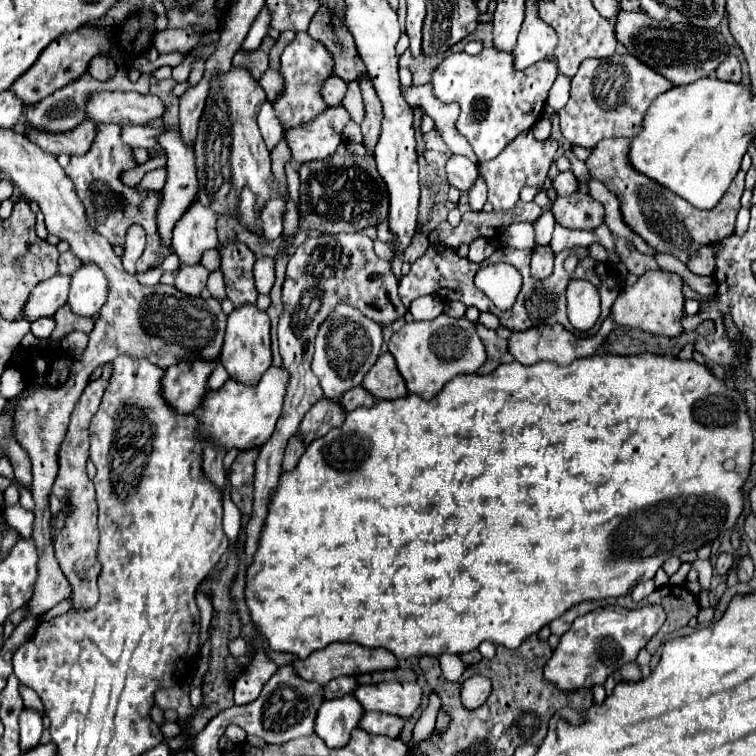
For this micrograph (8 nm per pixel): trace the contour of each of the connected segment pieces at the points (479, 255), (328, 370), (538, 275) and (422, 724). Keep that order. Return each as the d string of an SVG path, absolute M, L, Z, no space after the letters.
M479 236L479 238L475 238L473 242L471 242L471 248L469 248L469 258L473 260L473 262L483 262L485 258L489 258L493 252L497 250L497 246L495 246L495 242L493 240L487 240L487 238L483 238L483 236Z
M339 304L335 312L321 324L319 336L315 340L315 354L313 354L313 372L319 378L319 384L327 398L337 400L343 392L359 386L367 374L367 370L375 364L383 344L381 326L375 324L371 318L361 314L357 308Z
M535 248L533 250L533 258L531 258L531 276L535 280L545 280L551 276L553 272L553 250L547 248Z
M435 693L431 694L426 710L422 713L413 730L412 739L416 745L429 737L434 730L440 707L441 701L438 695Z

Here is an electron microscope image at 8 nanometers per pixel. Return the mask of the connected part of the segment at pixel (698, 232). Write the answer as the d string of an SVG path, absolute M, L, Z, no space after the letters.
M627 138L603 140L593 148L593 152L585 160L585 164L589 168L591 178L603 182L619 198L623 220L651 248L673 254L681 262L687 262L699 248L719 242L733 234L735 216L737 216L737 210L741 208L739 200L743 194L743 180L745 180L743 170L737 172L735 180L731 182L731 188L727 190L727 194L723 196L723 200L719 200L719 204L715 208L699 210L699 208L691 206L687 200L683 200L681 196L677 196L675 192L671 192L669 188L661 186L659 182L655 182L655 180L647 178L645 174L637 172L635 168L631 168L629 150L631 150L631 140L627 140Z

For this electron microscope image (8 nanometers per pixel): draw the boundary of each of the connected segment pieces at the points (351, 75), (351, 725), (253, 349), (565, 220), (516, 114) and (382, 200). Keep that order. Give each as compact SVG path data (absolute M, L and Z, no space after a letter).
M319 8L319 12L313 16L311 26L309 26L309 34L333 50L335 76L341 76L343 80L351 82L351 80L357 80L365 72L365 66L357 58L353 38L339 24L337 18L331 18L327 14L325 8Z
M353 694L325 700L315 720L315 732L325 740L329 748L341 748L349 742L351 732L363 718L363 706Z
M243 304L243 308L235 308L229 314L227 320L227 332L225 332L225 342L223 342L223 350L221 350L221 364L225 366L225 370L229 372L231 378L237 378L241 382L247 384L255 384L263 372L271 366L271 340L269 340L269 316L265 310L259 310L255 304Z
M575 192L571 196L559 196L553 202L555 220L571 230L587 230L593 232L603 224L605 208L599 206L597 200L591 200L587 192Z
M483 48L477 56L457 52L447 56L433 72L433 92L441 102L459 102L461 114L457 130L469 140L479 162L495 158L515 136L529 130L543 116L547 92L557 78L555 60L547 58L527 70L513 66L513 52Z
M345 140L335 156L321 160L321 162L305 162L299 168L301 178L301 230L319 230L325 234L339 234L339 232L359 232L367 226L377 226L389 218L389 192L375 168L375 156L363 144L355 144Z

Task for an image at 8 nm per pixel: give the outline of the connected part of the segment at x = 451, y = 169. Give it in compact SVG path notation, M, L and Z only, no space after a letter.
M453 154L447 162L447 178L449 178L449 184L459 188L459 190L469 190L471 184L475 182L477 178L477 164L473 164L469 158L465 156L457 156Z

